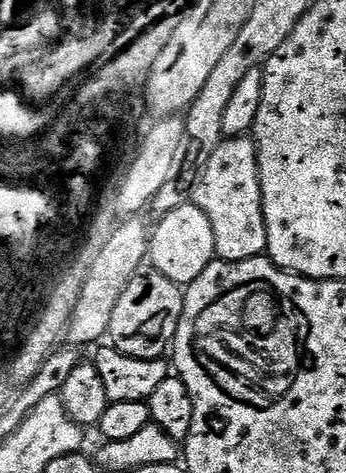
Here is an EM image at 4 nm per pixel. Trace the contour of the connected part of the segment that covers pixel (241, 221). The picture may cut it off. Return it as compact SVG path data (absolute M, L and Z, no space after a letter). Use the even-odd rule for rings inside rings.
M226 138L211 150L194 183L192 203L208 216L208 222L212 224L217 259L240 262L265 253L266 227L258 177L258 147L253 139Z

